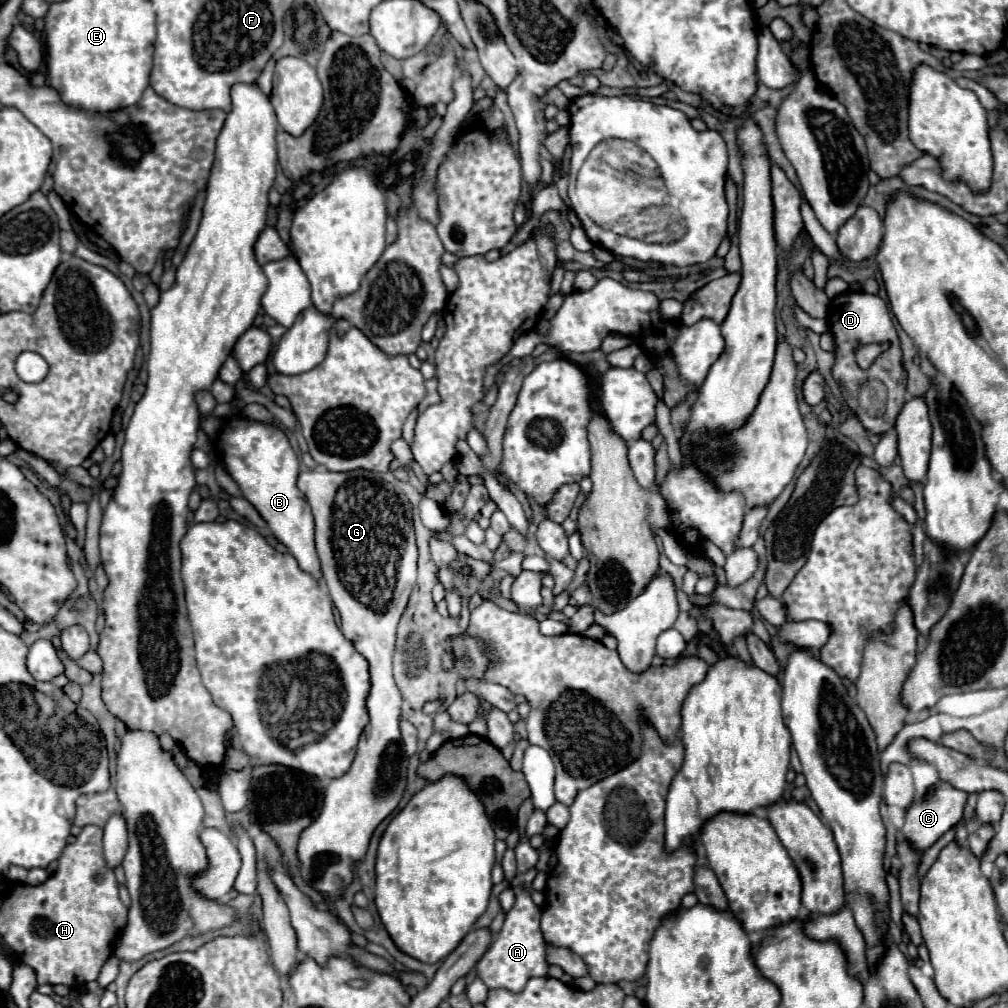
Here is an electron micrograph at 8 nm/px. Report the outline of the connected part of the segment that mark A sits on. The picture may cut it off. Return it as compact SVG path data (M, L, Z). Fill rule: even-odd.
M513 886L515 904L507 912L505 924L499 930L495 942L489 946L485 956L477 962L475 972L487 988L505 988L509 992L521 992L529 978L545 976L547 974L547 960L545 960L545 938L539 928L541 908L531 900L531 894L523 886Z

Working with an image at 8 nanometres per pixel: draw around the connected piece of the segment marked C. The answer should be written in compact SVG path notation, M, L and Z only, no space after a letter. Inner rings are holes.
M937 782L931 786L931 796L917 798L909 808L905 816L905 826L901 828L901 836L915 848L915 850L927 850L931 848L951 826L955 826L963 816L963 806L967 802L967 792L961 792L957 788L947 786L945 782Z

